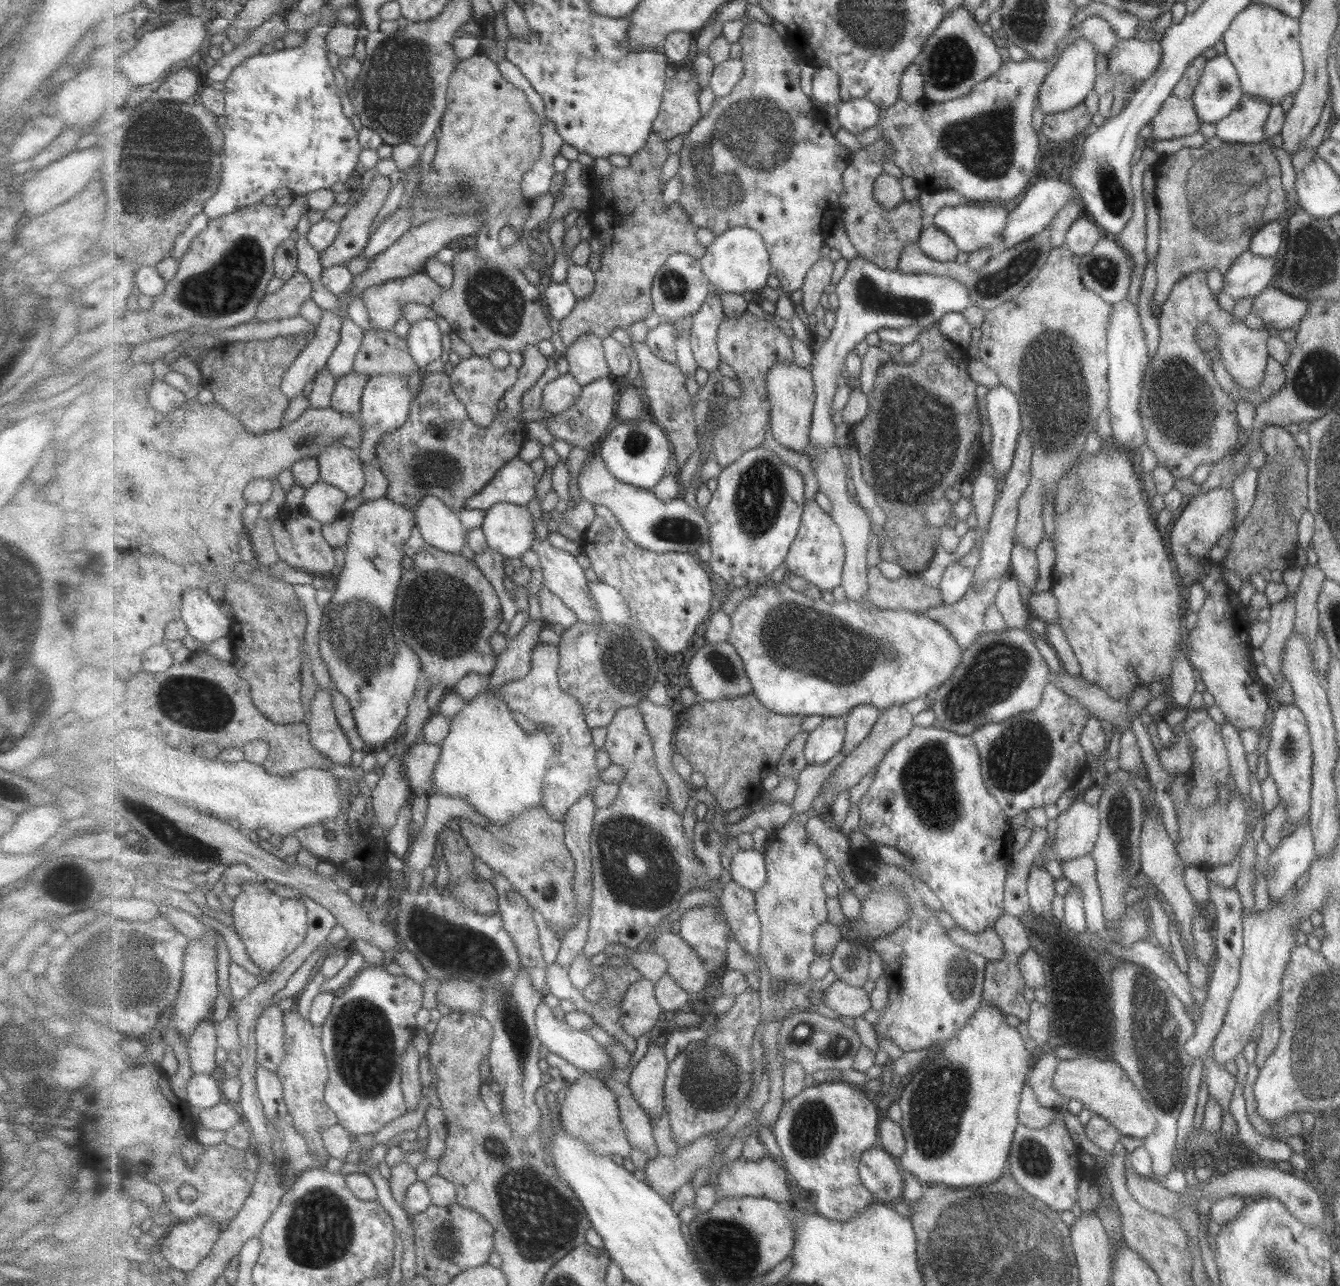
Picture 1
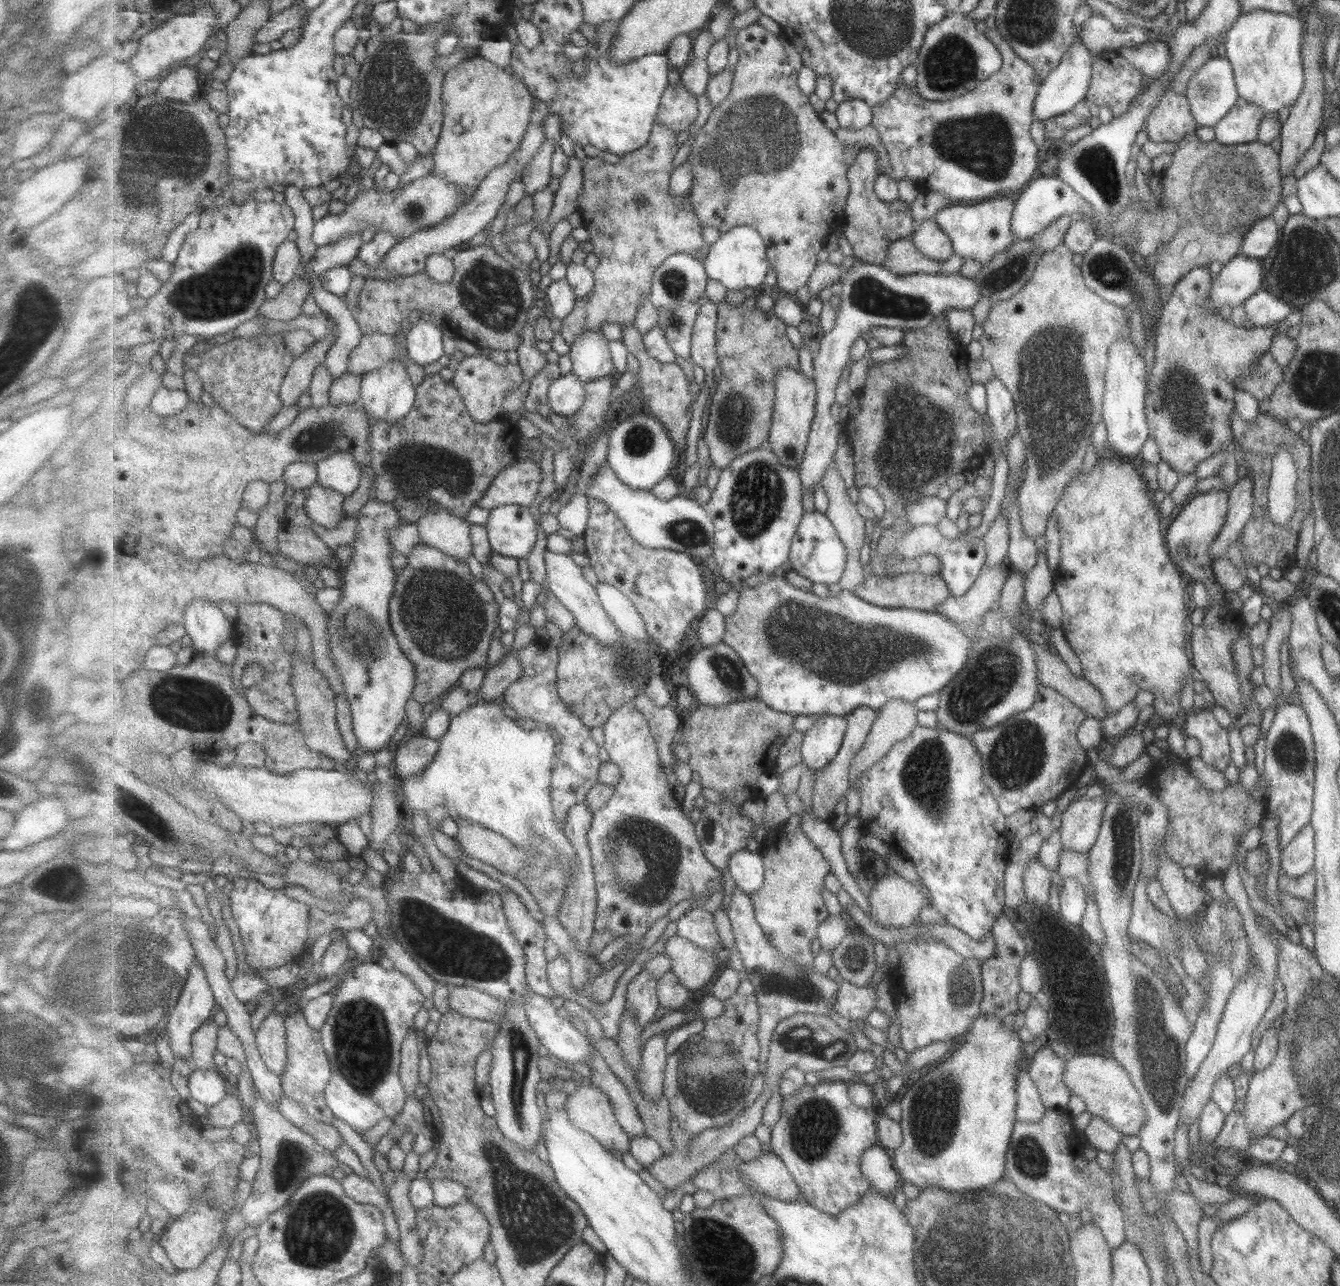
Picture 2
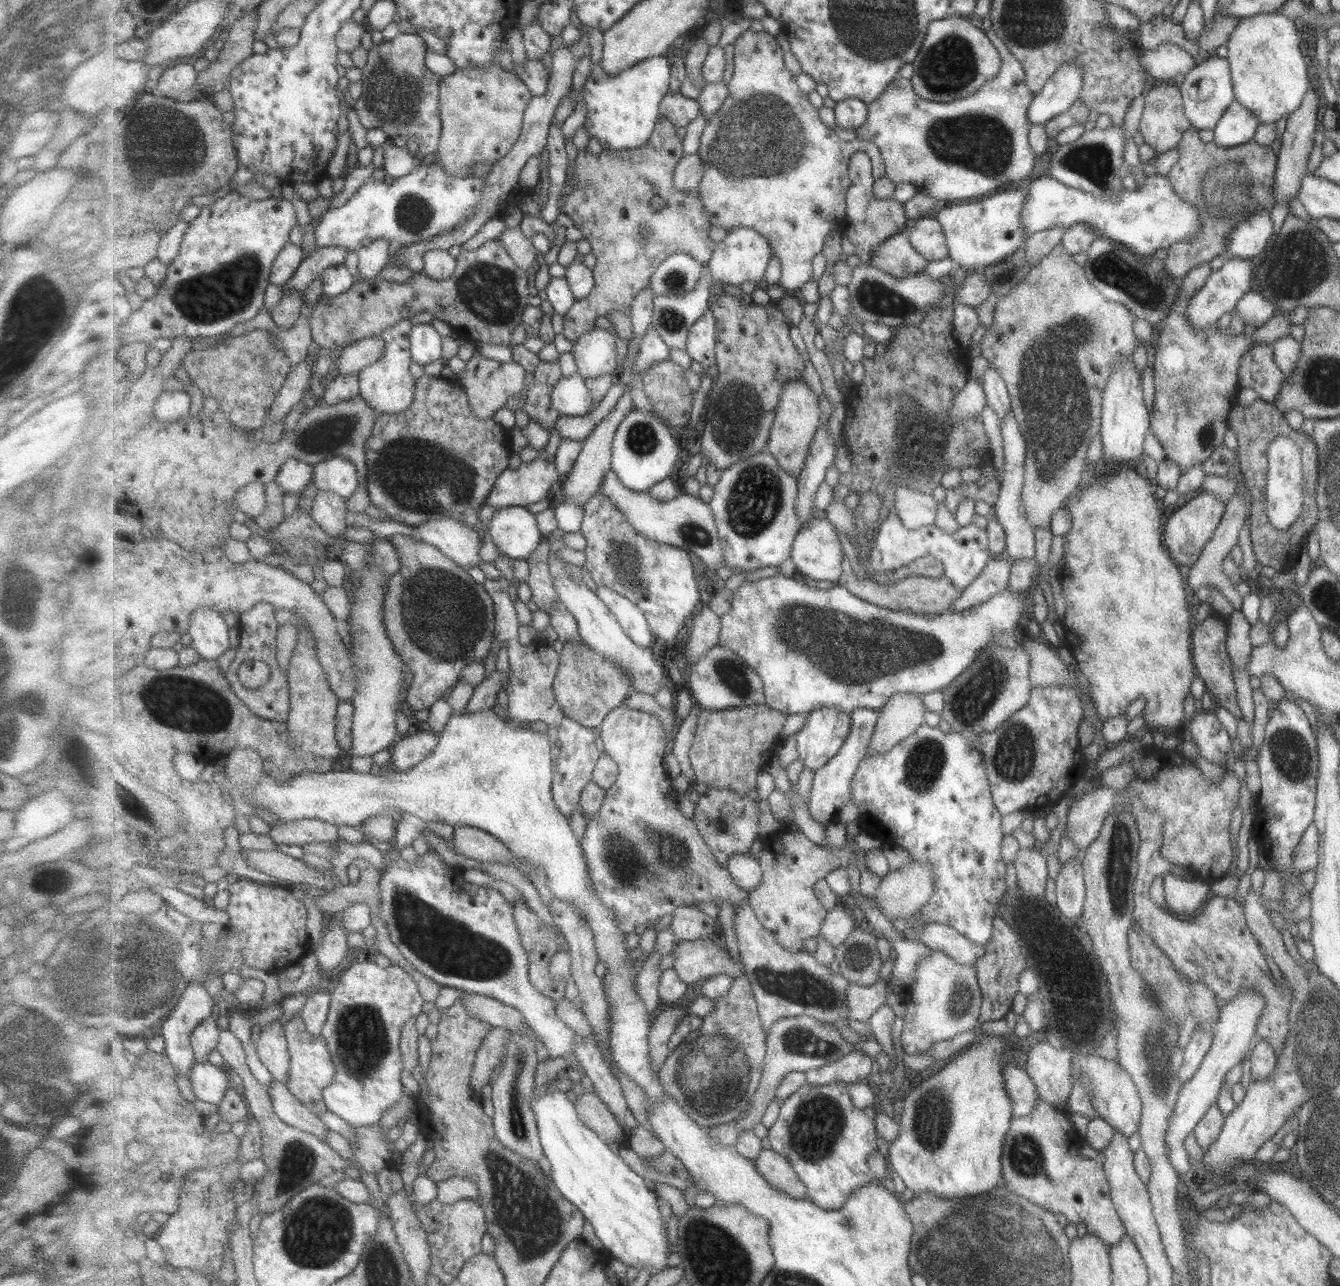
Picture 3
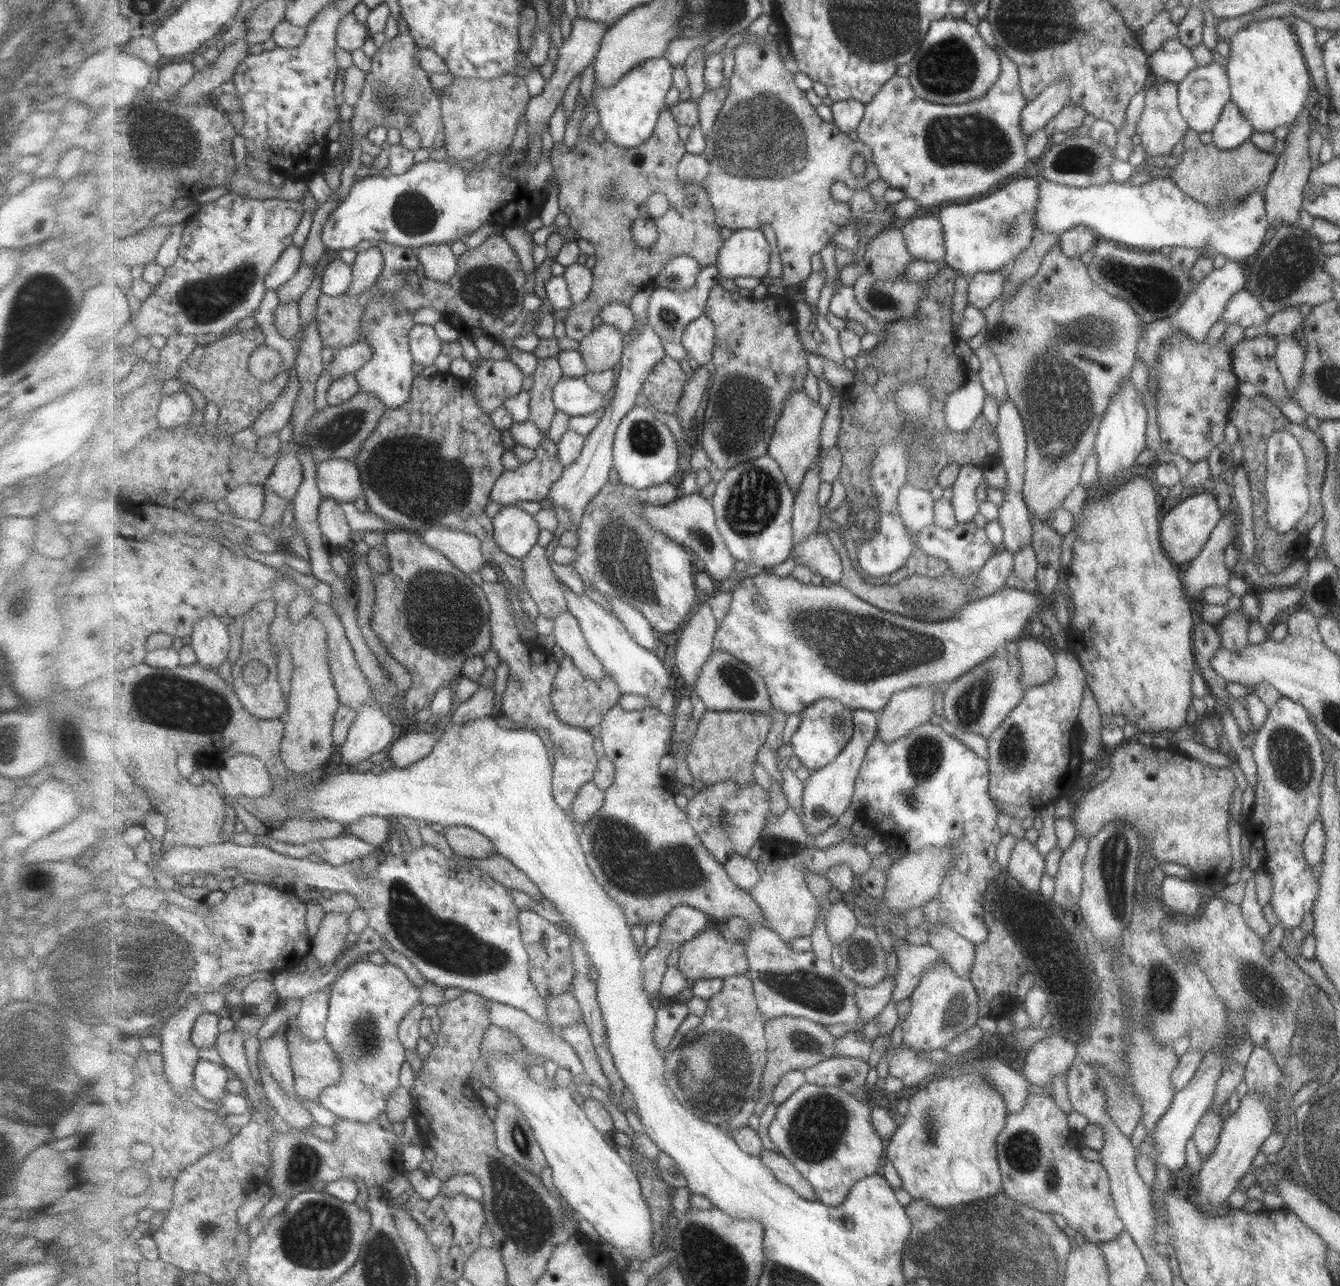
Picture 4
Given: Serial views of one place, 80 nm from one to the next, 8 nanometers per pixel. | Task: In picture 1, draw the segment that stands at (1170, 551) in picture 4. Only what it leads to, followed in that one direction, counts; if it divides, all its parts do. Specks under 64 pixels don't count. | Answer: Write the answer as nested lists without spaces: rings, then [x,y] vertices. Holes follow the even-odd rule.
[[[1215,487],[1191,497],[1169,532],[1169,548],[1171,548],[1171,554],[1175,559],[1177,575],[1189,574],[1194,581],[1197,580],[1196,572],[1202,567],[1207,552],[1221,536],[1231,530],[1233,521],[1234,500],[1229,489]]]

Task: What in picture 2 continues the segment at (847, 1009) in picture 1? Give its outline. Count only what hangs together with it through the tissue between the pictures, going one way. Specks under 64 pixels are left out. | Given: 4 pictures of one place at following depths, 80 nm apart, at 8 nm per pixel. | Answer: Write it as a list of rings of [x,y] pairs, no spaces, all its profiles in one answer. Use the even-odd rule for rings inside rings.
[[[842,981],[837,993],[835,1011],[848,1020],[865,1019],[877,1008],[877,994],[872,986],[861,987]]]

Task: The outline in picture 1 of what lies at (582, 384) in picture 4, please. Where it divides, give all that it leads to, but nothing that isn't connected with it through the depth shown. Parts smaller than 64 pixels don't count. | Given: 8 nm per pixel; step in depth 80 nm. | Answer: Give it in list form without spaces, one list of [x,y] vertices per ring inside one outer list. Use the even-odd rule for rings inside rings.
[[[571,374],[561,375],[545,388],[542,409],[556,415],[572,407],[581,396],[583,387]]]

